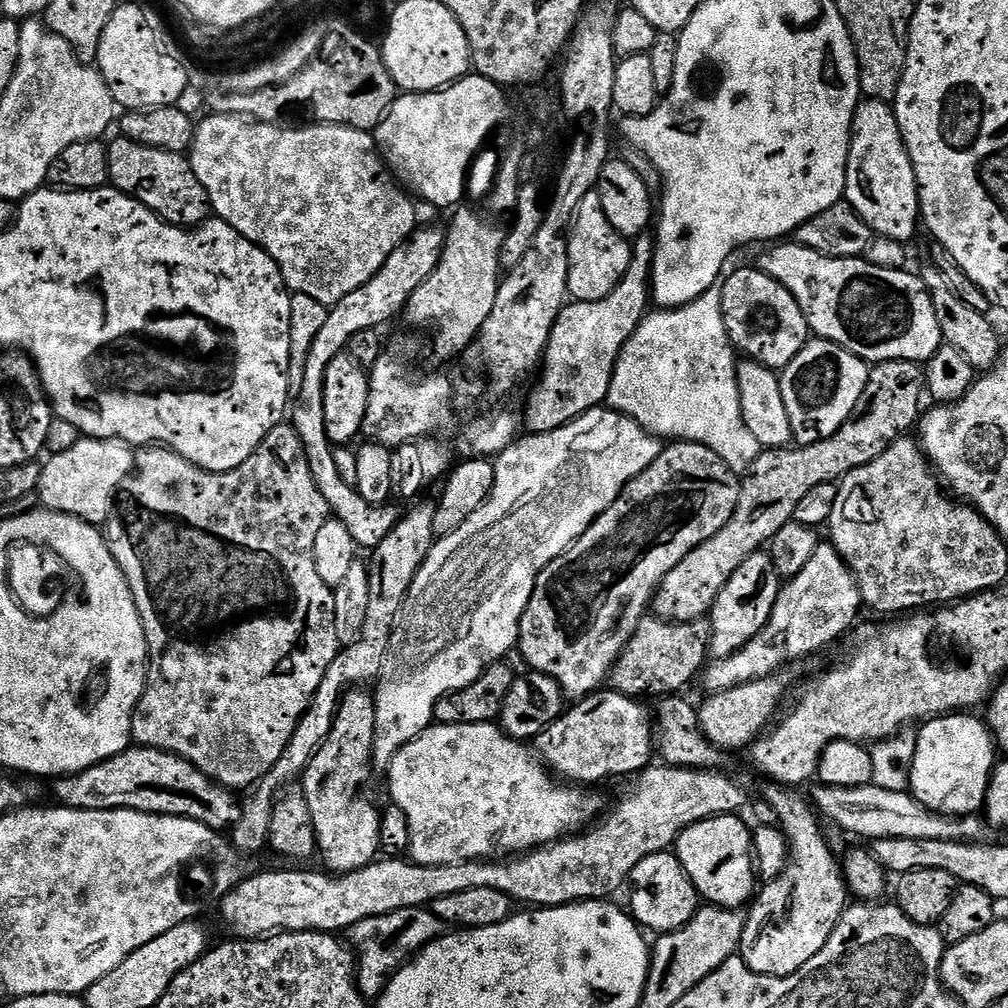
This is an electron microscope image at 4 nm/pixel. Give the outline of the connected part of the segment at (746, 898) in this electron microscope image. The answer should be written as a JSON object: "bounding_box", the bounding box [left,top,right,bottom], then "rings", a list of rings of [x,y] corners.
{"bounding_box":[674,815,757,910],"rings":[[[739,815],[712,816],[708,820],[699,820],[680,835],[674,851],[686,874],[694,882],[696,891],[707,903],[740,910],[757,895],[754,832]]]}

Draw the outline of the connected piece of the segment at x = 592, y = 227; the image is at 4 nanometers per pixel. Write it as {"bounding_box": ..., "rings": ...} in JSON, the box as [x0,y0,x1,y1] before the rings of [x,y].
{"bounding_box":[568,190,633,302],"rings":[[[593,190],[582,198],[582,206],[576,211],[576,219],[570,229],[568,253],[570,254],[570,274],[568,275],[568,294],[573,301],[598,302],[606,298],[622,282],[632,261],[633,245],[629,237],[618,234],[602,210],[599,191]]]}

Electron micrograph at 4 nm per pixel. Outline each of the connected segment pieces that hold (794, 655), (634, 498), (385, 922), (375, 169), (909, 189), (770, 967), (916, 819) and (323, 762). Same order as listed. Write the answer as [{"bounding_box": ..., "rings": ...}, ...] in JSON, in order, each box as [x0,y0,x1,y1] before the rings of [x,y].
[{"bounding_box":[702,542,862,693],"rings":[[[822,542],[806,566],[780,590],[766,626],[742,650],[726,659],[713,659],[702,674],[707,693],[773,676],[790,662],[804,658],[836,641],[862,612],[856,576],[830,542]]]},{"bounding_box":[518,442,741,702],"rings":[[[672,442],[669,445],[669,448],[667,445],[661,451],[660,457],[653,464],[646,466],[646,470],[642,470],[642,474],[635,476],[625,486],[620,497],[561,556],[554,558],[554,562],[550,562],[540,571],[540,576],[536,579],[534,586],[534,594],[526,606],[526,614],[522,614],[520,619],[518,652],[524,655],[524,660],[528,663],[527,667],[533,672],[541,672],[554,678],[565,697],[571,698],[573,701],[579,702],[585,696],[591,696],[592,693],[601,691],[605,687],[606,681],[612,675],[612,667],[616,664],[618,657],[623,654],[632,635],[636,633],[636,625],[645,619],[647,612],[644,611],[647,608],[649,611],[656,589],[664,581],[666,574],[670,574],[670,570],[674,570],[674,566],[678,566],[678,562],[682,562],[682,558],[686,558],[686,554],[690,554],[690,550],[694,550],[702,542],[706,542],[711,536],[718,534],[722,530],[722,526],[726,526],[730,522],[740,501],[741,477],[732,472],[728,463],[722,458],[718,458],[718,454],[714,454],[714,450],[710,450],[704,444],[691,442]]]},{"bounding_box":[346,906,446,1002],"rings":[[[428,906],[394,910],[374,918],[362,918],[362,922],[346,929],[347,943],[356,953],[357,984],[364,999],[369,1002],[379,1000],[402,965],[413,959],[431,940],[445,935],[445,932],[446,925]]]},{"bounding_box":[190,114,418,306],"rings":[[[208,114],[208,117],[202,119],[196,125],[196,137],[192,143],[190,159],[194,174],[198,174],[198,182],[206,190],[206,194],[212,203],[212,211],[219,219],[224,220],[238,234],[242,234],[250,242],[254,242],[280,268],[280,273],[284,279],[287,291],[289,293],[301,292],[310,294],[310,298],[318,298],[318,302],[329,306],[342,302],[346,294],[354,294],[354,290],[361,288],[394,254],[396,247],[401,242],[412,235],[418,227],[418,208],[412,205],[413,197],[407,191],[403,192],[396,183],[397,177],[390,171],[381,151],[376,146],[376,138],[372,132],[363,132],[350,126],[341,124],[317,124],[309,123],[309,128],[288,128],[292,126],[281,126],[280,124],[264,124],[261,120],[245,118],[243,116],[222,116],[219,114]]]},{"bounding_box":[844,98,921,242],"rings":[[[864,98],[856,107],[852,119],[844,200],[871,226],[876,236],[908,242],[916,227],[921,227],[920,195],[914,166],[902,142],[893,105],[887,100]]]},{"bounding_box":[738,784,850,976],"rings":[[[786,784],[765,785],[762,799],[774,806],[774,814],[780,816],[778,827],[784,833],[790,859],[783,872],[767,881],[751,901],[738,954],[754,974],[789,976],[802,970],[830,942],[830,934],[834,934],[844,909],[849,907],[850,893],[841,861],[824,841],[820,833],[821,817],[814,811],[809,797],[807,800],[799,796],[795,787]]]},{"bounding_box":[814,783,989,844],"rings":[[[874,783],[853,788],[826,784],[817,789],[814,804],[819,815],[825,821],[833,820],[842,831],[849,832],[852,836],[861,836],[864,842],[882,838],[938,838],[979,844],[989,839],[989,825],[979,815],[942,816],[918,803],[911,791],[884,790]]]},{"bounding_box":[302,690,380,874],"rings":[[[349,690],[344,693],[336,711],[330,734],[326,742],[312,756],[308,769],[302,773],[302,791],[310,806],[310,818],[314,818],[314,830],[319,851],[324,852],[323,867],[332,874],[343,874],[364,868],[373,863],[380,852],[380,813],[366,797],[360,793],[360,787],[374,773],[372,751],[374,750],[374,734],[376,733],[376,697],[368,690]]]}]

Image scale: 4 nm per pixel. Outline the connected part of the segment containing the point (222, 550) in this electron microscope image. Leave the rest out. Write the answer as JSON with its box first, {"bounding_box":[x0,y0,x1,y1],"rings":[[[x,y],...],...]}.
{"bounding_box":[102,423,342,790],"rings":[[[291,423],[275,424],[266,438],[262,438],[258,450],[254,450],[254,454],[250,454],[242,466],[229,472],[207,472],[205,468],[191,464],[163,446],[144,446],[136,452],[132,472],[120,484],[116,506],[103,525],[102,535],[114,562],[118,562],[130,586],[144,627],[144,637],[148,640],[148,682],[132,715],[132,738],[139,747],[157,748],[181,756],[202,770],[202,774],[229,790],[251,789],[259,785],[266,773],[276,765],[278,758],[282,758],[326,670],[336,661],[336,654],[342,648],[335,629],[333,589],[318,578],[318,566],[314,566],[314,538],[318,538],[318,530],[322,530],[329,519],[328,503],[314,482],[302,438],[298,438],[298,430]]]}

